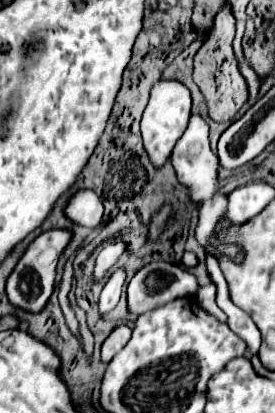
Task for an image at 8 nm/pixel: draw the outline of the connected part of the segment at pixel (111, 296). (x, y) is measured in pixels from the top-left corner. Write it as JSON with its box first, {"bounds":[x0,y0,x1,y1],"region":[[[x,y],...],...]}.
{"bounds":[99,268,127,316],"region":[[[119,268],[119,270],[115,270],[111,274],[111,278],[105,284],[105,288],[101,292],[101,298],[99,298],[99,312],[101,312],[101,316],[105,316],[107,312],[111,312],[117,306],[117,302],[121,298],[121,290],[123,290],[125,280],[127,280],[125,268]]]}

